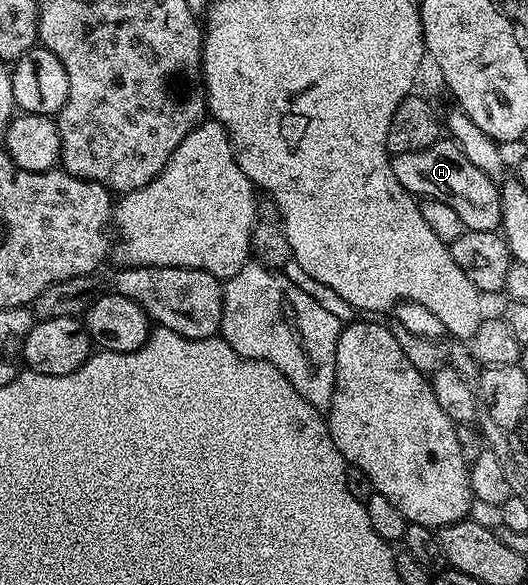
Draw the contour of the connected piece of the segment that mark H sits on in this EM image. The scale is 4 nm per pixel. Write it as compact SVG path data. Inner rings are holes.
M439 140L426 150L393 155L392 172L409 194L419 199L445 200L468 230L498 230L502 224L500 186L491 175L467 163L464 152L452 140Z

